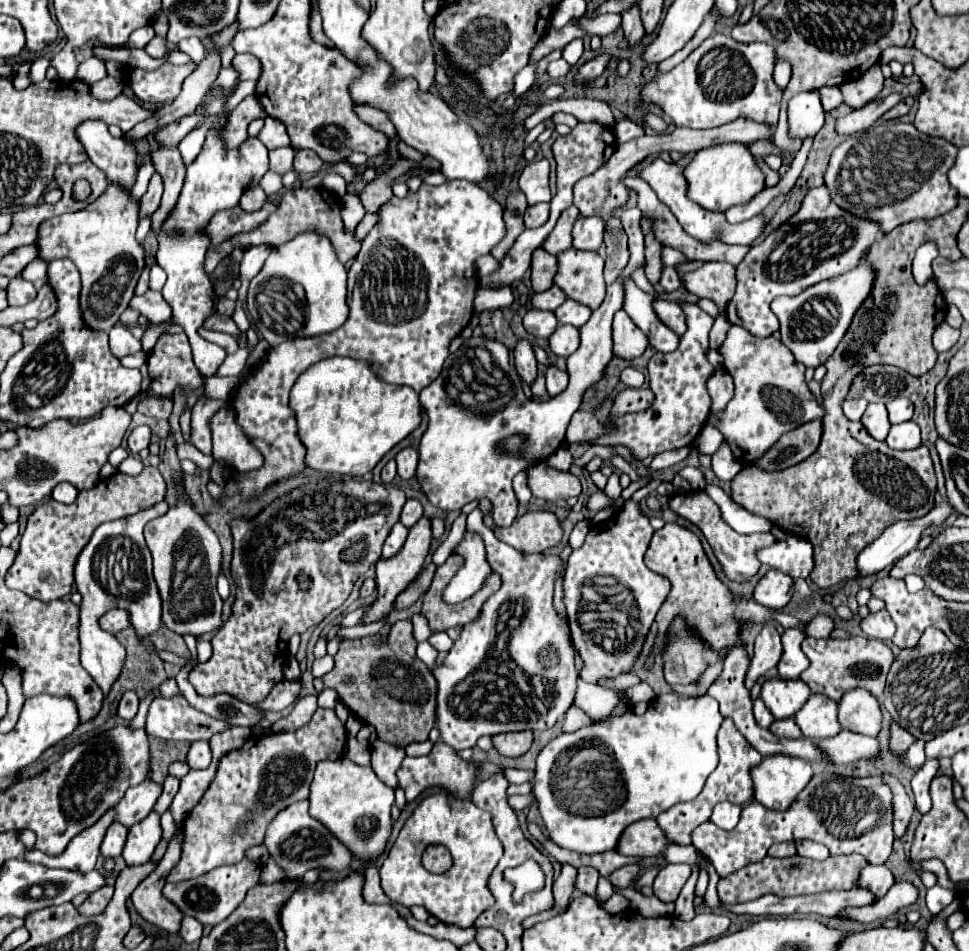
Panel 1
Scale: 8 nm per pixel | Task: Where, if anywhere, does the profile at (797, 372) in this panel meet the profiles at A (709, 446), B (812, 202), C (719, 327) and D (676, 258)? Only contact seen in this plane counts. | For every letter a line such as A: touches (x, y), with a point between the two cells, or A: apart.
A: touches (717, 430)
B: touches (750, 332)
C: touches (725, 337)
D: apart

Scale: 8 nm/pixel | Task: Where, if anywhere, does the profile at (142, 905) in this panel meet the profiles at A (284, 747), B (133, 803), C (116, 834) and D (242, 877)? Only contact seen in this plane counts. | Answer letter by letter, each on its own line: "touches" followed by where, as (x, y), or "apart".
A: touches (180, 851)
B: apart
C: apart
D: touches (170, 900)

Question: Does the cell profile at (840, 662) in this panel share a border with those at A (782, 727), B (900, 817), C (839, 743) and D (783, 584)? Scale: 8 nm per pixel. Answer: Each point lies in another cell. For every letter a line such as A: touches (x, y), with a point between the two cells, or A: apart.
A: apart
B: apart
C: apart
D: apart

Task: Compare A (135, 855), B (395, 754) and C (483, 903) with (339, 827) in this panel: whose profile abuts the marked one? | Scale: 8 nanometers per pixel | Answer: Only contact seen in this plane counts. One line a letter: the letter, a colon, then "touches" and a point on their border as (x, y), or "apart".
A: apart
B: touches (380, 778)
C: touches (382, 888)

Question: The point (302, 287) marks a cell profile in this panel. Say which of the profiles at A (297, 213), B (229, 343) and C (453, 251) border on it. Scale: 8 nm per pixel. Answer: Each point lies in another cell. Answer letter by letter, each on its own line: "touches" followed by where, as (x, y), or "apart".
A: touches (317, 234)
B: apart
C: touches (326, 332)

